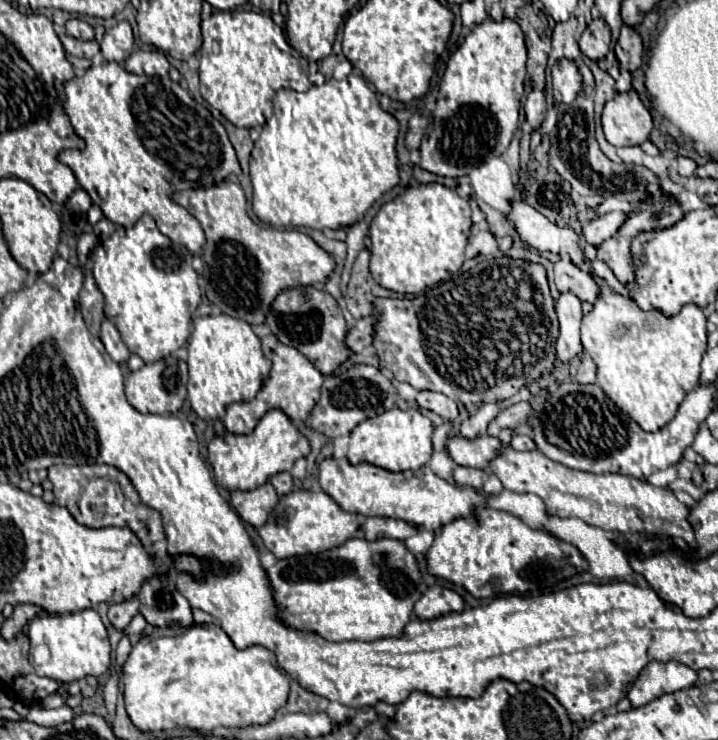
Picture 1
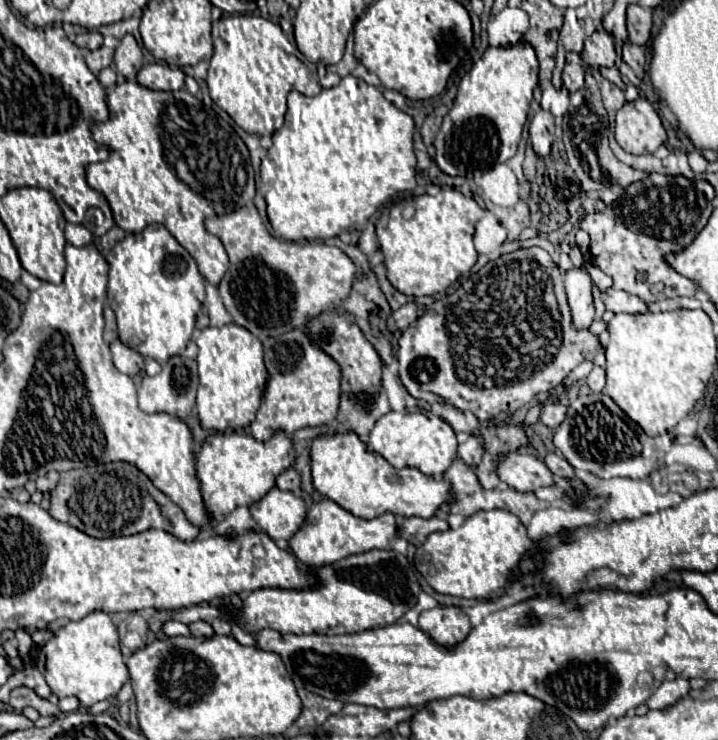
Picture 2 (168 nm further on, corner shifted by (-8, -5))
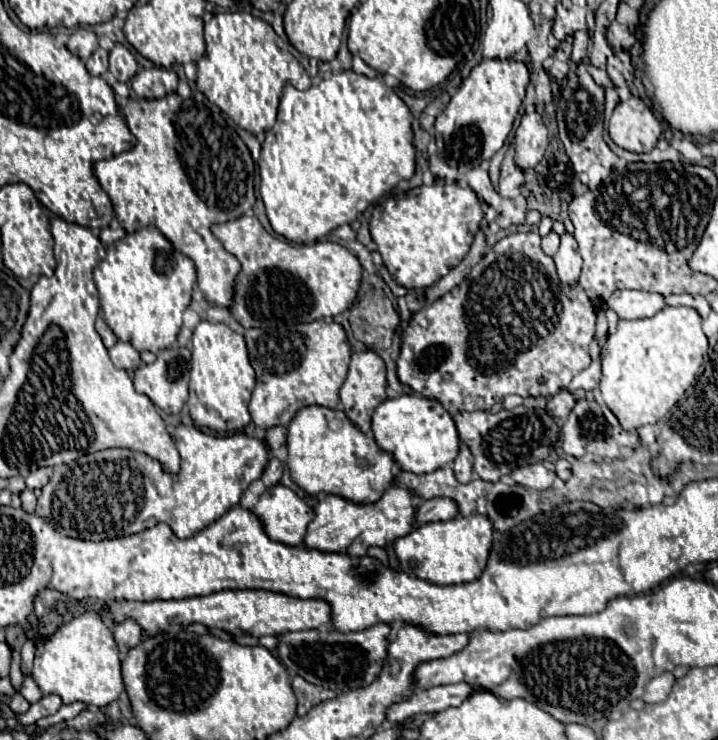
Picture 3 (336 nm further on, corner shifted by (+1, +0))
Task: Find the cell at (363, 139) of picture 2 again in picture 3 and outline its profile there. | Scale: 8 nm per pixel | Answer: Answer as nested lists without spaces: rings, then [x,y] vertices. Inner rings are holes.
[[[342,71],[306,91],[286,85],[276,125],[266,133],[260,153],[260,195],[272,229],[292,243],[314,243],[336,227],[352,223],[368,205],[394,189],[400,179],[410,179],[416,169],[412,119],[406,103],[384,83],[382,75],[370,79]]]

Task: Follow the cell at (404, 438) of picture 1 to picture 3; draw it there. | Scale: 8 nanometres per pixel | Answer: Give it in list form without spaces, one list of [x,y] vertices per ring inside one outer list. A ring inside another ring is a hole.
[[[400,395],[380,403],[372,415],[372,431],[378,447],[390,453],[402,471],[412,473],[430,473],[452,463],[460,447],[452,415],[438,401],[420,395]]]

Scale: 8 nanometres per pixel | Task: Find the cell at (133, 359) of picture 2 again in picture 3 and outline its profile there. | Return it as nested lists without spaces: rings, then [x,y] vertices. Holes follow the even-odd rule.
[[[118,341],[112,349],[110,349],[110,357],[112,357],[112,363],[116,365],[116,367],[120,367],[120,369],[136,369],[138,365],[140,365],[140,353],[132,347],[132,345],[128,345],[128,343],[124,343],[124,341]]]

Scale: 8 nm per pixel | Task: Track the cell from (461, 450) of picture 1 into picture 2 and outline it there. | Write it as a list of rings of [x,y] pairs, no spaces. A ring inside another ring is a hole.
[[[507,452],[497,462],[499,480],[507,482],[519,492],[531,492],[541,486],[553,486],[553,474],[549,468],[527,452]]]

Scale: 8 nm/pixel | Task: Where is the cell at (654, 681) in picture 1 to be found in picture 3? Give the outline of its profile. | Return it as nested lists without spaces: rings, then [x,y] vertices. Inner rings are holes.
[[[660,673],[658,677],[654,677],[648,685],[646,685],[646,693],[644,693],[644,701],[646,703],[658,703],[658,701],[664,701],[668,697],[668,693],[672,691],[672,685],[674,685],[674,675],[672,673]]]

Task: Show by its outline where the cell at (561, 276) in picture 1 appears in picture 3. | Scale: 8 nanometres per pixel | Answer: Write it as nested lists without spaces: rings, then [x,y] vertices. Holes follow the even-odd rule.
[[[622,289],[616,291],[608,301],[606,307],[616,311],[620,319],[632,321],[632,319],[644,319],[654,317],[664,307],[664,297],[660,293],[648,293],[648,291],[630,291]]]

